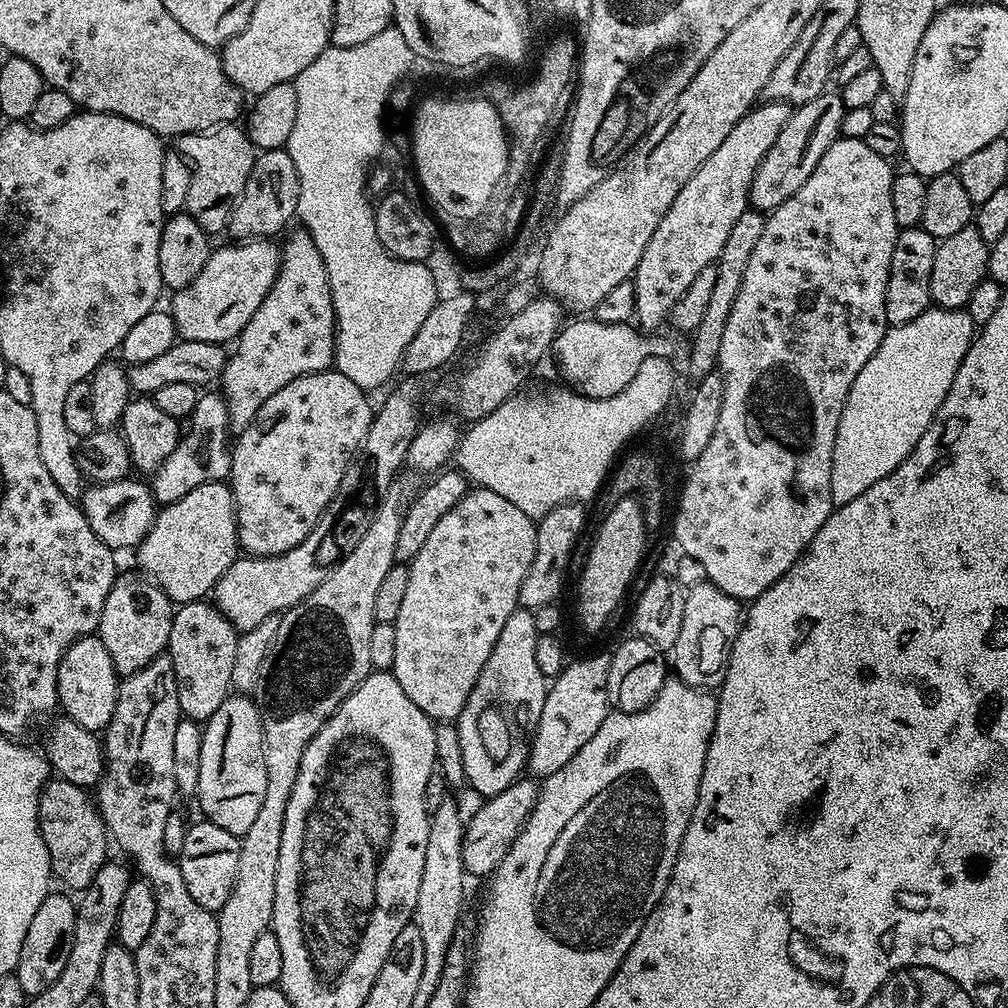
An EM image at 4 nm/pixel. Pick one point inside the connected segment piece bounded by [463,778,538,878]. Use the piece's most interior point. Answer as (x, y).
(487, 838)

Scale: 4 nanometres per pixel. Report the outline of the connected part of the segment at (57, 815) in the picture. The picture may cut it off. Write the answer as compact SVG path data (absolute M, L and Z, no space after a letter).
M59 778L53 779L50 784L50 792L53 796L48 800L48 813L43 813L42 820L48 824L60 824L60 832L68 840L48 840L48 853L52 856L52 875L57 881L60 880L65 884L63 887L76 888L75 890L83 890L90 886L90 882L94 882L94 874L98 874L100 867L106 862L104 856L104 840L106 841L106 832L102 827L102 821L98 815L98 809L90 799L89 793L85 789L74 786L70 782Z

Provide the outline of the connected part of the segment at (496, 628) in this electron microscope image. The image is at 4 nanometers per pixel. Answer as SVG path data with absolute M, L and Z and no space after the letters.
M476 486L450 514L443 515L438 526L430 530L430 538L426 538L422 550L407 565L409 581L395 621L398 646L390 671L398 686L406 690L406 698L434 722L455 722L462 714L462 706L466 706L466 698L470 698L470 690L474 690L478 674L486 666L490 650L494 650L498 634L502 634L502 626L506 626L506 618L516 612L522 582L534 562L536 526L533 517L522 514L502 494Z

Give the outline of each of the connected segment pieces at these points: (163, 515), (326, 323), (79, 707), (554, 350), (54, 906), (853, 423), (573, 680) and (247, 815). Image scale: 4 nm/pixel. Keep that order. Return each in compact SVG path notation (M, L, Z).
M224 482L207 484L198 486L198 490L190 490L186 498L178 498L178 502L165 504L157 511L156 521L150 526L146 538L138 545L139 567L160 585L173 605L179 606L204 600L218 578L222 578L222 574L226 574L228 567L238 559L239 548L240 540L236 537L236 503L232 497L232 489Z
M298 230L288 241L283 241L282 263L274 286L270 286L270 294L262 298L262 306L254 310L254 318L246 322L236 337L234 347L236 349L231 349L218 384L228 404L228 423L236 430L243 430L258 414L266 398L274 398L274 394L278 394L282 386L290 386L294 378L327 372L333 367L336 359L336 315L330 294L330 278L326 274L322 254L318 252L318 246L308 231Z
M99 635L84 636L81 640L74 641L66 654L62 654L58 666L56 698L62 712L64 708L63 715L78 722L78 726L97 734L103 733L114 714L117 687L116 667Z
M578 318L556 333L550 349L557 370L573 391L590 398L610 398L630 384L646 357L641 331L629 323L602 323L595 318Z
M49 891L48 897L38 906L34 918L30 921L30 930L22 941L22 954L18 954L14 978L22 986L25 997L31 998L42 994L62 974L66 967L66 958L70 958L70 942L74 942L74 922L76 921L76 904L63 891Z
M930 306L925 312L918 314L914 322L889 327L878 350L870 354L870 362L866 362L866 366L858 370L858 378L854 378L854 386L850 386L842 418L838 422L830 474L833 505L854 502L854 498L866 494L866 490L870 490L874 482L886 478L886 474L902 466L910 450L918 446L918 438L926 434L930 422L938 414L954 382L954 374L958 374L958 366L962 366L962 358L966 358L966 350L973 339L974 325L970 314L958 308Z
M588 656L585 660L576 660L565 666L559 676L551 681L546 702L542 706L542 718L538 718L538 726L530 740L528 750L527 771L533 777L543 778L562 770L594 734L598 734L598 726L609 714L608 691L608 656Z
M232 694L214 710L214 714L203 725L202 767L198 770L198 790L200 808L205 812L207 823L222 826L230 834L242 837L258 815L262 798L266 798L266 758L264 757L264 731L260 721L260 710L255 699L244 694Z

